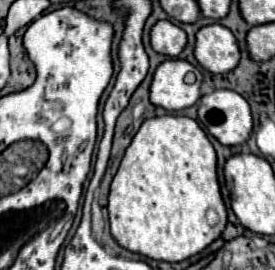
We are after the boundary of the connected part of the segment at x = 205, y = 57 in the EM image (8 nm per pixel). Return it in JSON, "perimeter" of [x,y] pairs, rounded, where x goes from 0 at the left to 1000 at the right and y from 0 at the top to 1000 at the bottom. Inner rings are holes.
{"perimeter":[[[764,89],[720,111],[705,207],[742,259],[771,274],[829,274],[873,230],[873,178],[822,96]]]}

